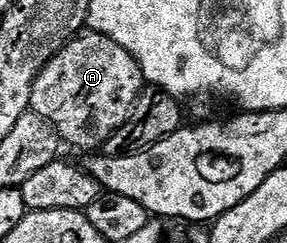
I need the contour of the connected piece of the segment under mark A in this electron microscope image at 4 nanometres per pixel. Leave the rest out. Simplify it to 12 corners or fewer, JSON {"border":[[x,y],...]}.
{"border":[[84,32],[34,80],[30,110],[96,152],[145,89],[122,44]]}

